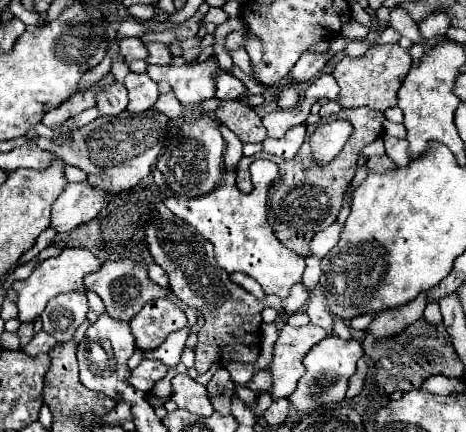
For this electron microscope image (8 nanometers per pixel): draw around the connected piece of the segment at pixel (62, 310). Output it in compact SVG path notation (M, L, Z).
M71 291L53 297L41 313L43 331L53 335L59 343L71 341L77 327L85 321L87 297L85 291Z

